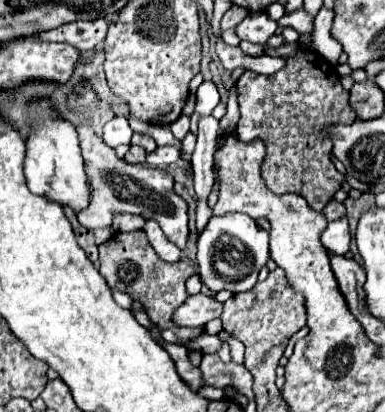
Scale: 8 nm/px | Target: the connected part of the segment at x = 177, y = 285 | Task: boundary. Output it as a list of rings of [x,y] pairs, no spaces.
[[[143,230],[113,234],[113,238],[109,242],[99,246],[99,264],[101,264],[99,272],[105,278],[105,282],[109,284],[109,288],[125,292],[133,300],[141,302],[141,306],[145,308],[145,312],[149,314],[149,318],[155,324],[159,324],[161,328],[171,328],[183,340],[189,340],[201,332],[197,328],[191,328],[191,330],[175,328],[175,324],[171,320],[175,308],[187,300],[185,282],[189,276],[195,274],[195,268],[183,260],[175,262],[175,264],[161,260],[157,256],[157,252],[153,250],[153,246],[149,244]]]

